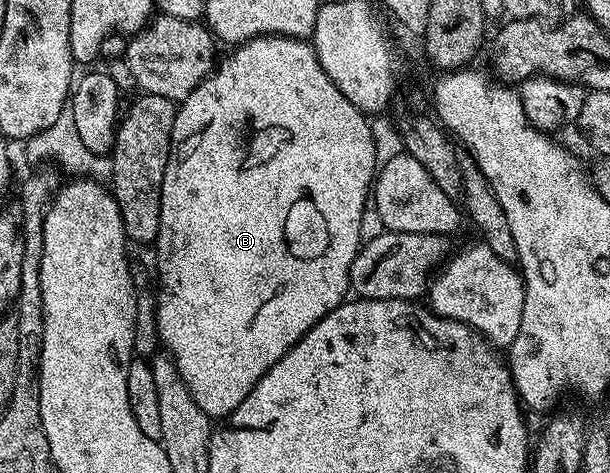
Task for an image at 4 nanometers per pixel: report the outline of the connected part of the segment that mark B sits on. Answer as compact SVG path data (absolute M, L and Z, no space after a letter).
M261 35L258 39L249 39L246 43L236 46L232 51L235 51L232 55L227 55L224 59L222 56L221 62L215 70L199 84L193 93L189 93L186 99L178 104L171 134L171 152L169 153L169 161L165 165L165 177L161 181L159 226L155 232L153 244L155 259L159 262L159 291L157 290L155 304L158 342L162 344L166 354L170 355L177 365L177 371L181 373L181 377L185 377L185 385L189 385L189 393L193 393L193 399L197 401L197 405L201 405L201 409L205 409L205 413L215 421L230 416L231 412L237 409L237 405L241 405L241 401L245 401L245 397L249 397L249 393L257 385L257 381L261 381L261 377L265 377L265 373L270 367L277 365L277 361L281 361L281 357L285 357L285 353L289 353L289 349L293 349L297 345L297 341L301 341L301 337L305 337L305 333L309 333L309 329L313 329L313 325L317 325L317 321L324 319L330 311L337 309L348 298L351 285L351 266L355 260L355 254L358 253L361 246L359 234L361 233L362 211L364 205L369 202L369 192L372 190L377 174L371 119L361 109L357 109L357 105L353 105L353 101L349 101L349 97L345 97L345 93L341 93L341 89L337 89L337 85L333 85L329 73L325 73L325 69L321 69L321 61L315 56L315 48L310 42L291 39L288 35Z

